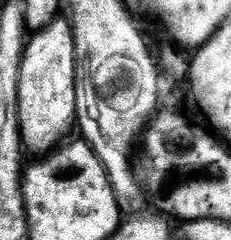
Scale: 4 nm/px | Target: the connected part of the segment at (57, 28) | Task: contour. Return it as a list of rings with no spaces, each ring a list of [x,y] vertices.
[[[67,18],[57,19],[55,23],[42,31],[35,32],[27,40],[22,69],[18,77],[18,113],[20,114],[20,138],[29,152],[51,153],[57,150],[65,138],[63,135],[71,129],[72,122],[76,119],[76,58],[78,52],[73,25]]]

